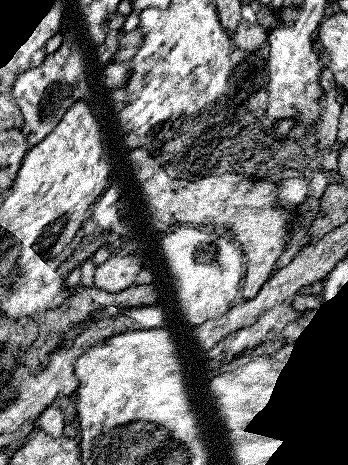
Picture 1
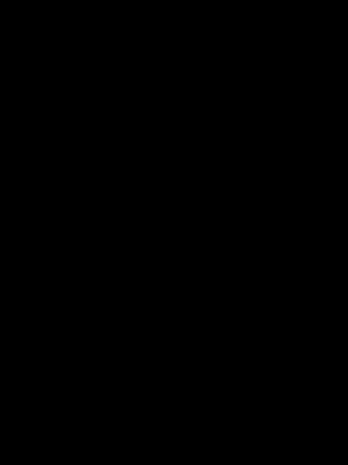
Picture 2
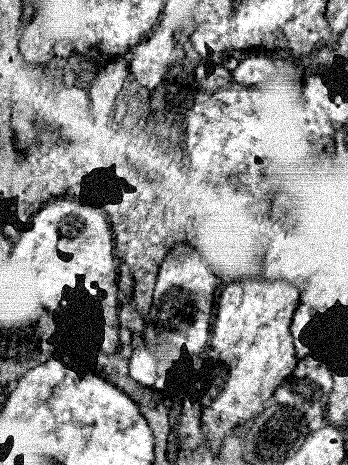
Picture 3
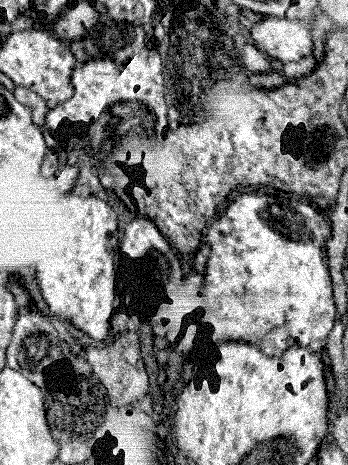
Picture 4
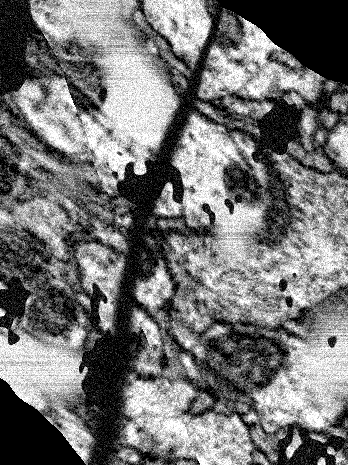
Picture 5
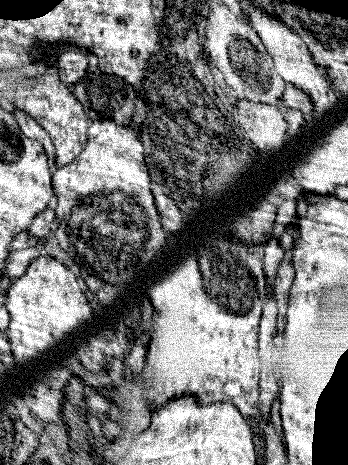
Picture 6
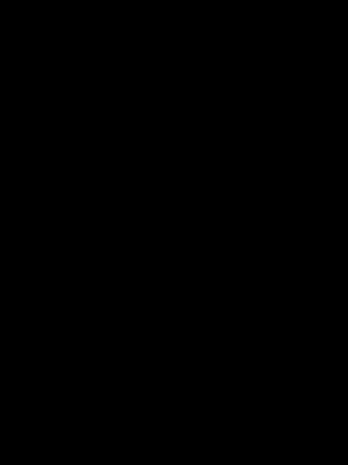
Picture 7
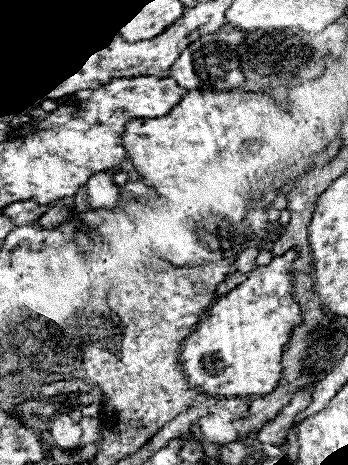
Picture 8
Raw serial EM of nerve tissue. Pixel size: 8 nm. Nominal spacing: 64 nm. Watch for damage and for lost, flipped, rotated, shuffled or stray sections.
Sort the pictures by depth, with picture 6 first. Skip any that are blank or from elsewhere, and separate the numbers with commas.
6, 4, 5, 8, 3, 1

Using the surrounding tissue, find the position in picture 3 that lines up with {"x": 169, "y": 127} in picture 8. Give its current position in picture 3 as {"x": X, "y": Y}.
{"x": 277, "y": 326}

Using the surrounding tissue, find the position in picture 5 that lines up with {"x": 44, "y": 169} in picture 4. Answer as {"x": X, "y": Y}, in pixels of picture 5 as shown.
{"x": 215, "y": 409}

